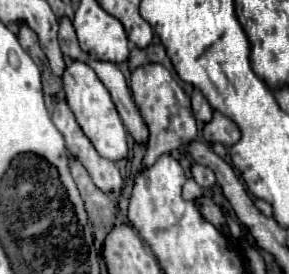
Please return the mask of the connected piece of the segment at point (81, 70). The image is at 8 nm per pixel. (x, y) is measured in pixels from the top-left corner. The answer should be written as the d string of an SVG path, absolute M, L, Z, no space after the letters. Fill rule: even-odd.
M71 62L63 72L63 90L67 94L67 104L71 112L77 118L77 124L81 126L83 134L91 140L95 150L113 162L127 156L127 132L121 122L119 112L115 110L115 104L109 96L109 90L103 86L103 82L97 78L97 74L83 62Z

